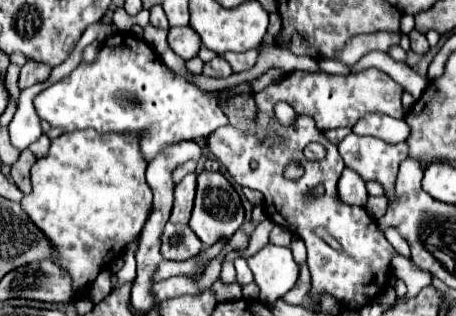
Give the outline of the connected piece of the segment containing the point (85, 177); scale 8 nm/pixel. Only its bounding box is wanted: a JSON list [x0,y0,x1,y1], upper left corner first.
[21,129,151,299]

